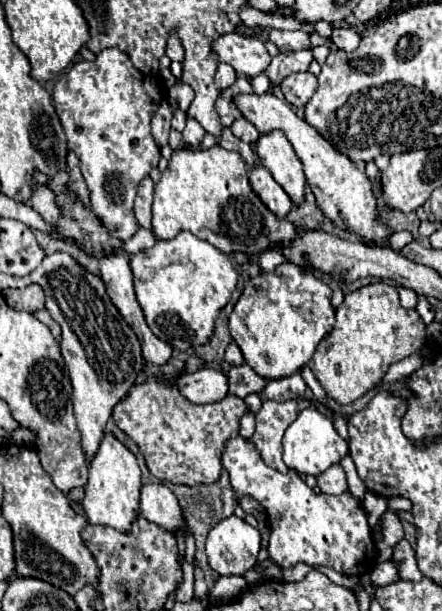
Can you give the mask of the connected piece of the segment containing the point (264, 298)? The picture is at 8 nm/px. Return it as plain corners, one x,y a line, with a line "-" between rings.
292,262
280,264
276,272
266,272
252,278
246,284
240,300
236,302
234,312
230,314
230,334
242,350
246,364
252,366
252,370
266,380
280,380
300,372
312,360
312,354
316,352
318,344
334,330
336,310
330,298
332,288
328,284
324,284
312,272
306,272
302,266

